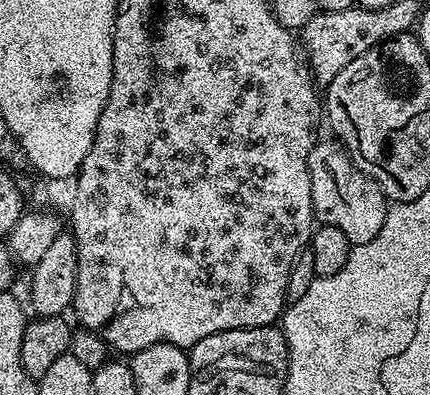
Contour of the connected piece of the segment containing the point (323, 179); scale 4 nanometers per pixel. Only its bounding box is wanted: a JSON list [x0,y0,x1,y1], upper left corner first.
[309,139,389,246]

